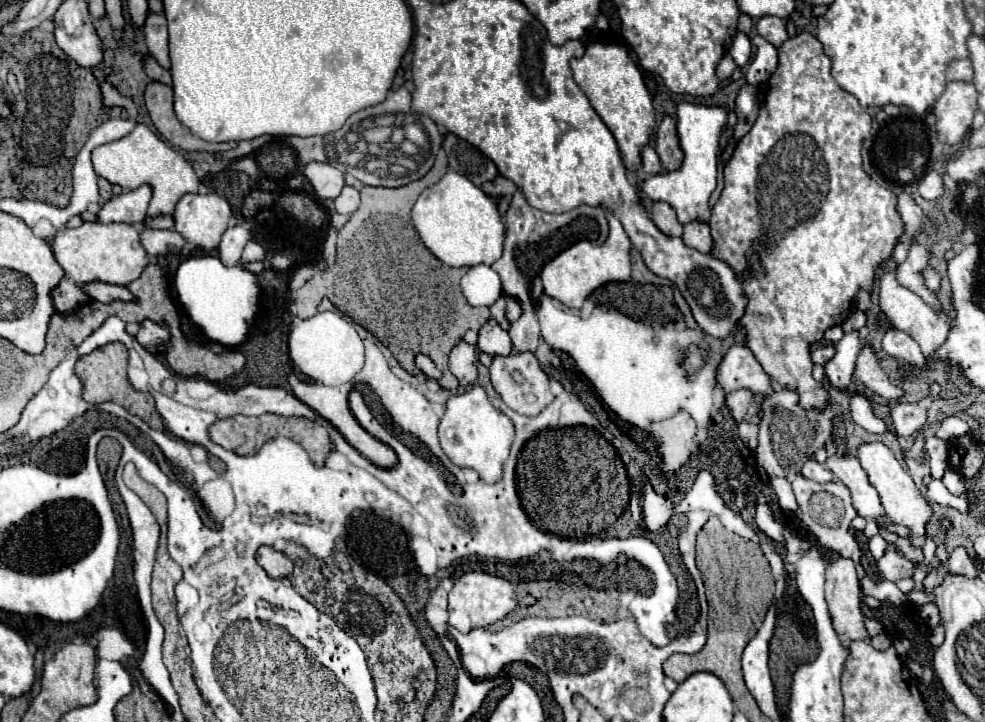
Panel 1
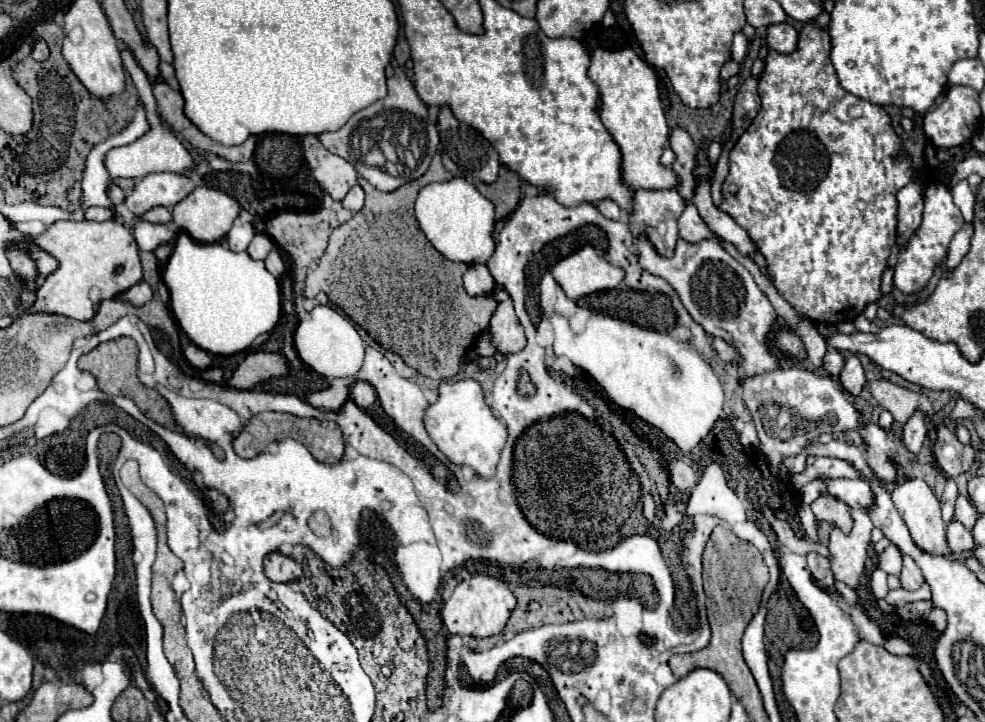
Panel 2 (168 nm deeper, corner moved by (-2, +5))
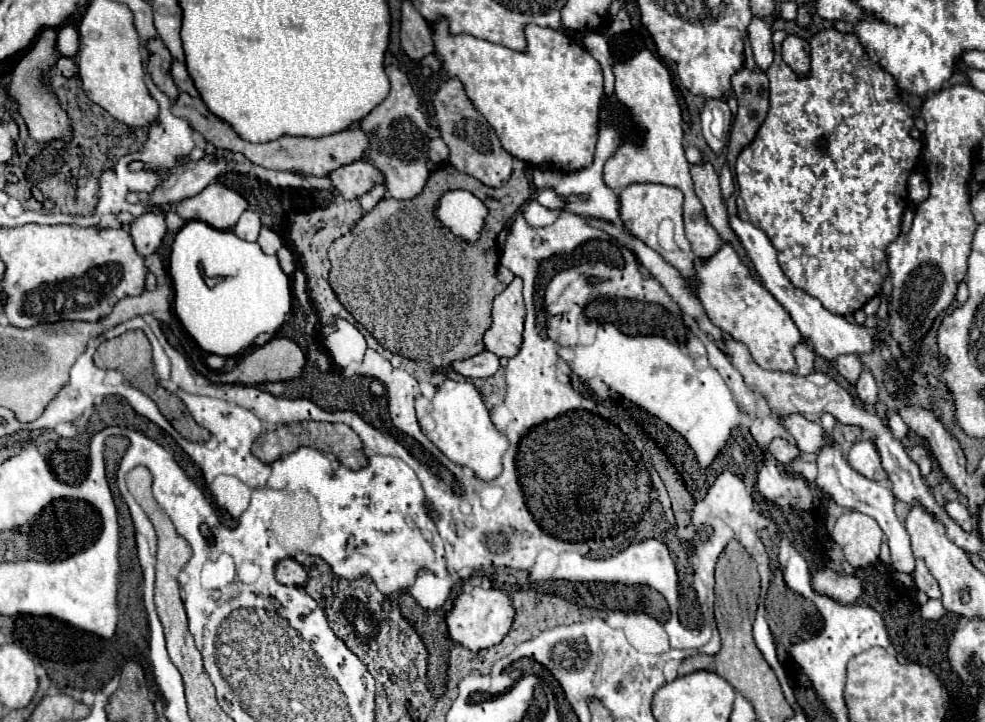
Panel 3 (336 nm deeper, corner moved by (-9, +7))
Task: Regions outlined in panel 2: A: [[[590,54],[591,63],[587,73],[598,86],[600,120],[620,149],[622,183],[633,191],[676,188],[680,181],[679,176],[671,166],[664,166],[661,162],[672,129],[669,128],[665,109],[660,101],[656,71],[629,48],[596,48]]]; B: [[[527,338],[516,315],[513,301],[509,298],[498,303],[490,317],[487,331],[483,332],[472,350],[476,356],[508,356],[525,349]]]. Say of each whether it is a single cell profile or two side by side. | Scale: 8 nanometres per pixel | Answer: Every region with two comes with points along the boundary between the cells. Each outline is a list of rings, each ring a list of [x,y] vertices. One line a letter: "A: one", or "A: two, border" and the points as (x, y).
A: one
B: one

